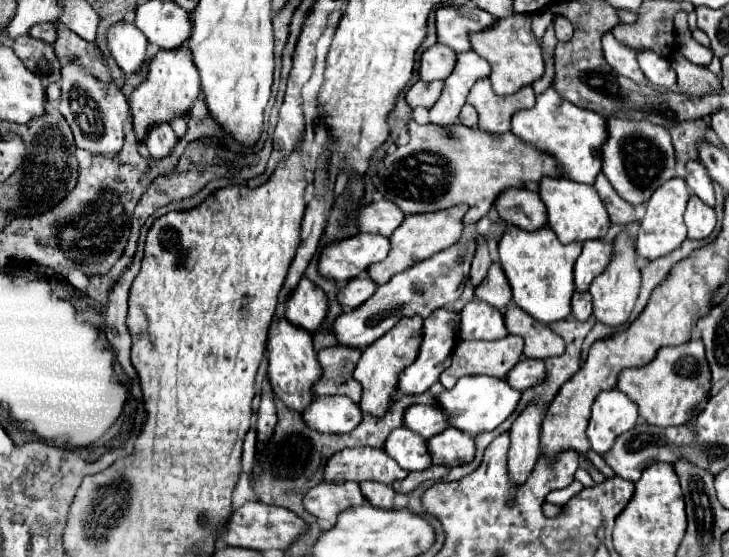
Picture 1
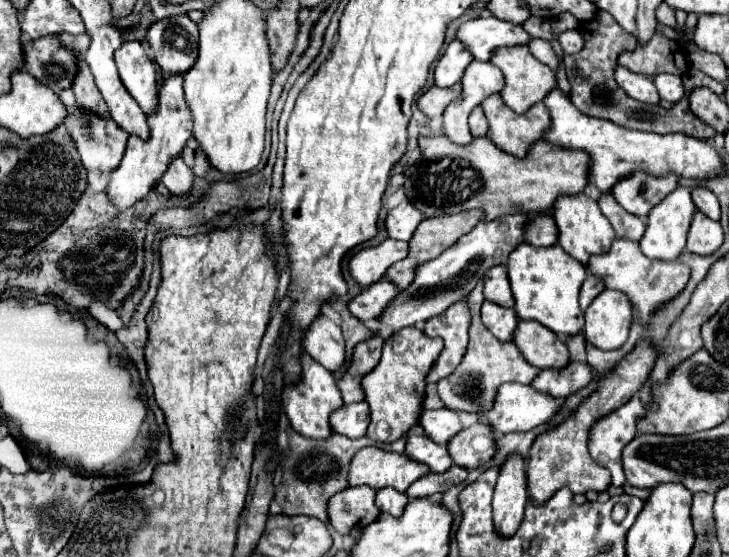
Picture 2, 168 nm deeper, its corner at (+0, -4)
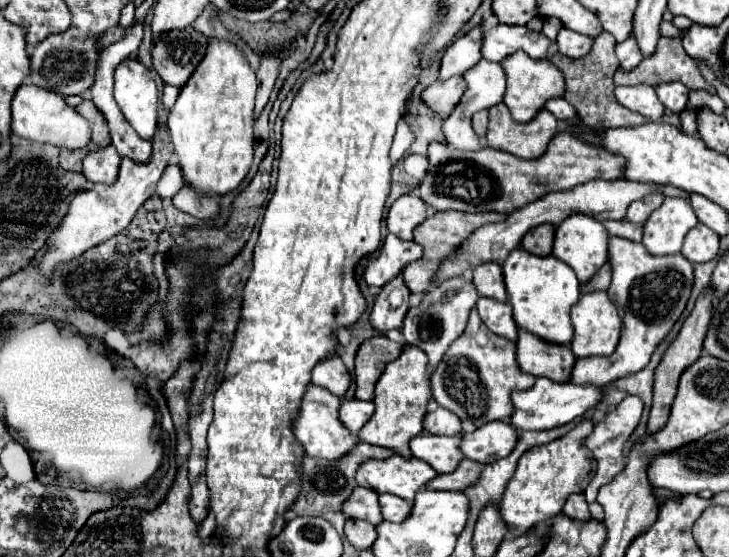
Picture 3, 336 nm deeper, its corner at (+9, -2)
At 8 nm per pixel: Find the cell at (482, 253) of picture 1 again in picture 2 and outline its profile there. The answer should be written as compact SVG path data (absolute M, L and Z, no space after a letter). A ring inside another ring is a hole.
M482 280L476 284L476 288L468 294L468 308L470 308L470 314L472 314L472 326L470 326L470 342L468 342L468 348L466 348L466 354L460 362L460 366L446 378L442 378L438 382L438 394L442 398L442 402L446 404L446 408L450 410L462 410L462 412L474 412L474 414L480 414L480 412L488 412L488 408L492 408L494 400L496 400L496 388L504 382L520 382L520 384L530 384L538 374L540 370L530 366L524 356L518 352L516 344L514 342L500 342L480 320L480 306L484 302L484 296L482 296ZM464 382L474 382L474 386L464 392L464 394L456 394L456 386L458 384L464 384Z

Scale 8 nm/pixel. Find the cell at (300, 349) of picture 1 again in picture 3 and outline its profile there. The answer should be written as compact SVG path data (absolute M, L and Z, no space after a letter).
M313 382L307 386L307 392L301 400L299 412L293 422L295 438L303 444L307 454L317 456L317 458L335 460L335 458L347 454L359 442L359 438L349 434L349 430L339 422L339 418L337 418L339 404L341 404L341 398L335 398L335 394L331 394L329 390L323 390L323 386L317 386Z

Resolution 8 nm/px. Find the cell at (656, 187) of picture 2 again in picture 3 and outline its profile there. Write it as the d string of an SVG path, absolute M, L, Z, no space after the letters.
M651 192L651 194L643 196L641 200L631 202L629 208L627 208L627 216L625 218L629 222L633 222L633 224L643 224L649 218L649 214L661 206L663 198L665 198L663 192L655 192L655 194Z

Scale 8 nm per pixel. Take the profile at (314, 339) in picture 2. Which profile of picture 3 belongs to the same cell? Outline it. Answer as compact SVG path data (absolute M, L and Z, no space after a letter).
M333 354L329 358L323 358L313 368L313 384L331 390L339 398L345 394L345 390L349 386L349 380L351 378L347 374L347 368L345 368L343 360L337 354Z

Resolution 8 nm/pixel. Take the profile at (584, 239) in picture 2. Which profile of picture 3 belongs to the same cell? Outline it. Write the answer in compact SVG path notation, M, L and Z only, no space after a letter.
M573 212L555 228L553 256L563 260L565 264L569 264L575 270L579 282L587 282L587 278L591 278L595 274L595 270L599 270L607 262L607 240L609 240L609 234L599 220L595 220L587 214Z

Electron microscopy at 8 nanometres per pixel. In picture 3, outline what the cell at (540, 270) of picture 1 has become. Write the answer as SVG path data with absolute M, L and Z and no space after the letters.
M515 248L503 262L503 276L517 326L547 342L569 344L573 334L569 312L579 300L579 280L575 278L571 266L559 262L559 258L555 258L553 254L543 258L523 248Z

